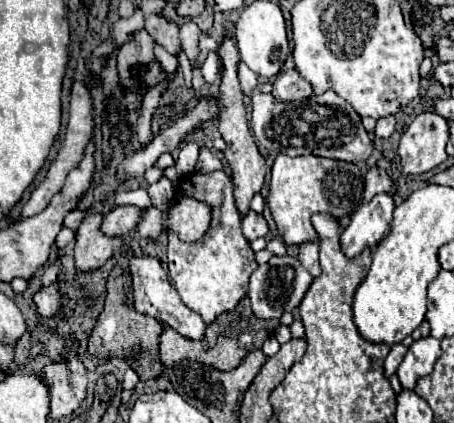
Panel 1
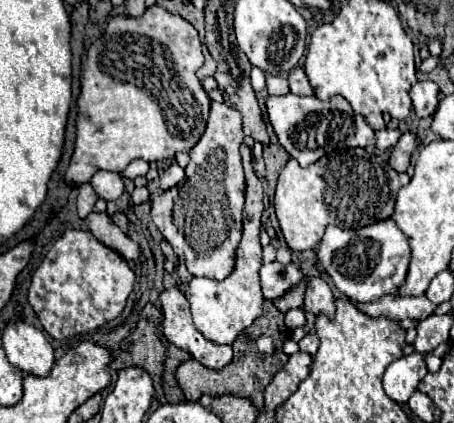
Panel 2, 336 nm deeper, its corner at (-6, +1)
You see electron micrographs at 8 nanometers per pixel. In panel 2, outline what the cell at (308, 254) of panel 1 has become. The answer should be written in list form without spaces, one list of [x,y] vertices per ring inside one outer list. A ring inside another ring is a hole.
[[[312,277],[308,291],[306,291],[306,301],[304,301],[304,311],[310,311],[314,315],[326,315],[328,319],[334,319],[334,295],[328,283],[322,277]]]

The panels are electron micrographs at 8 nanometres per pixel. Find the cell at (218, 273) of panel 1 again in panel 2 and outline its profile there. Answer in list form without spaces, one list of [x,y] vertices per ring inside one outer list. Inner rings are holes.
[[[248,145],[240,147],[242,153],[242,163],[244,163],[244,173],[246,173],[246,205],[242,211],[244,217],[244,233],[242,233],[242,241],[238,245],[236,251],[236,271],[224,281],[224,283],[216,283],[214,279],[198,279],[194,277],[186,289],[186,299],[190,301],[192,307],[192,317],[194,317],[194,325],[196,329],[212,343],[216,345],[232,345],[234,339],[240,335],[240,331],[244,331],[248,325],[254,323],[254,319],[258,319],[262,315],[262,291],[260,291],[260,265],[262,265],[262,245],[260,245],[260,217],[262,217],[262,183],[254,173],[252,167],[252,151]]]

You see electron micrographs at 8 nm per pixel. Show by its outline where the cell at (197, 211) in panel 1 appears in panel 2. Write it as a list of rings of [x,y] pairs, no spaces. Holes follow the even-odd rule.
[[[212,103],[206,131],[200,141],[188,151],[190,161],[184,169],[186,175],[178,187],[172,188],[180,191],[180,199],[174,205],[174,225],[179,233],[184,233],[184,239],[188,241],[182,257],[194,277],[224,281],[234,271],[236,247],[242,237],[242,209],[246,191],[244,169],[238,151],[242,141],[244,133],[240,113],[226,103]]]

